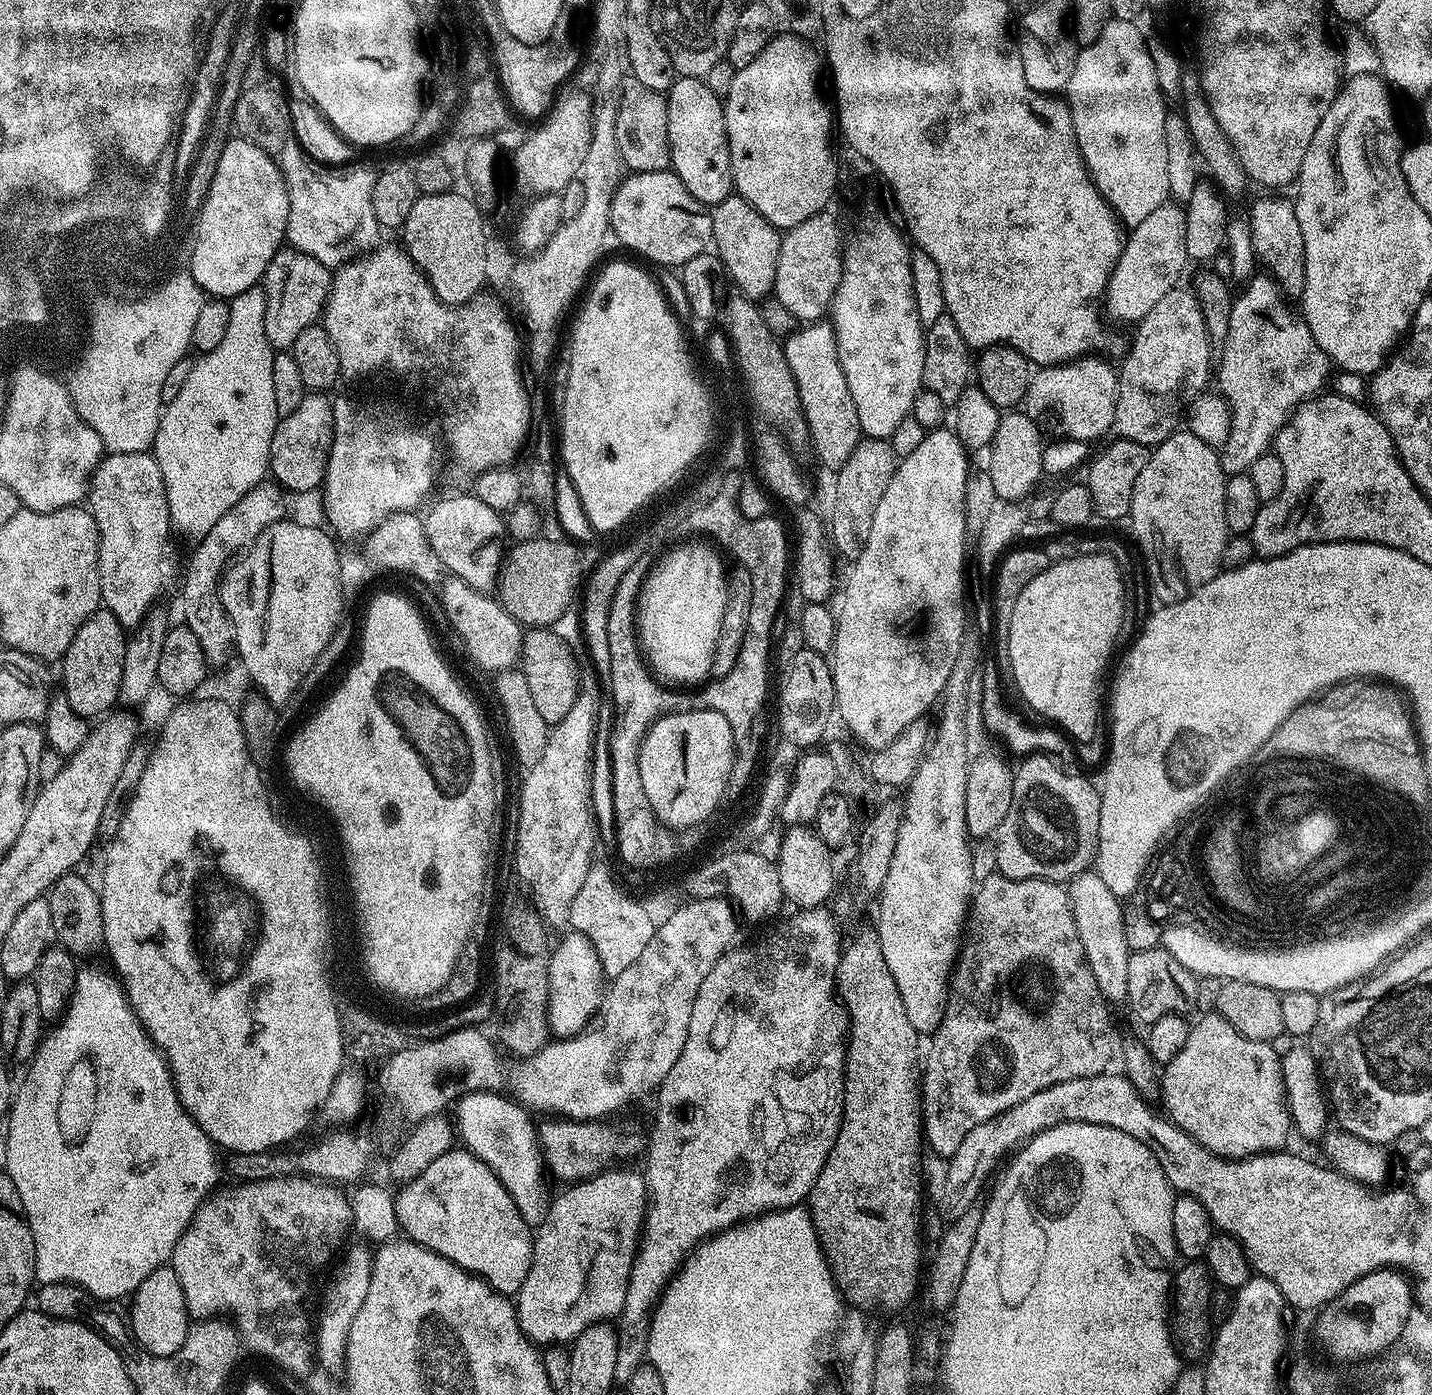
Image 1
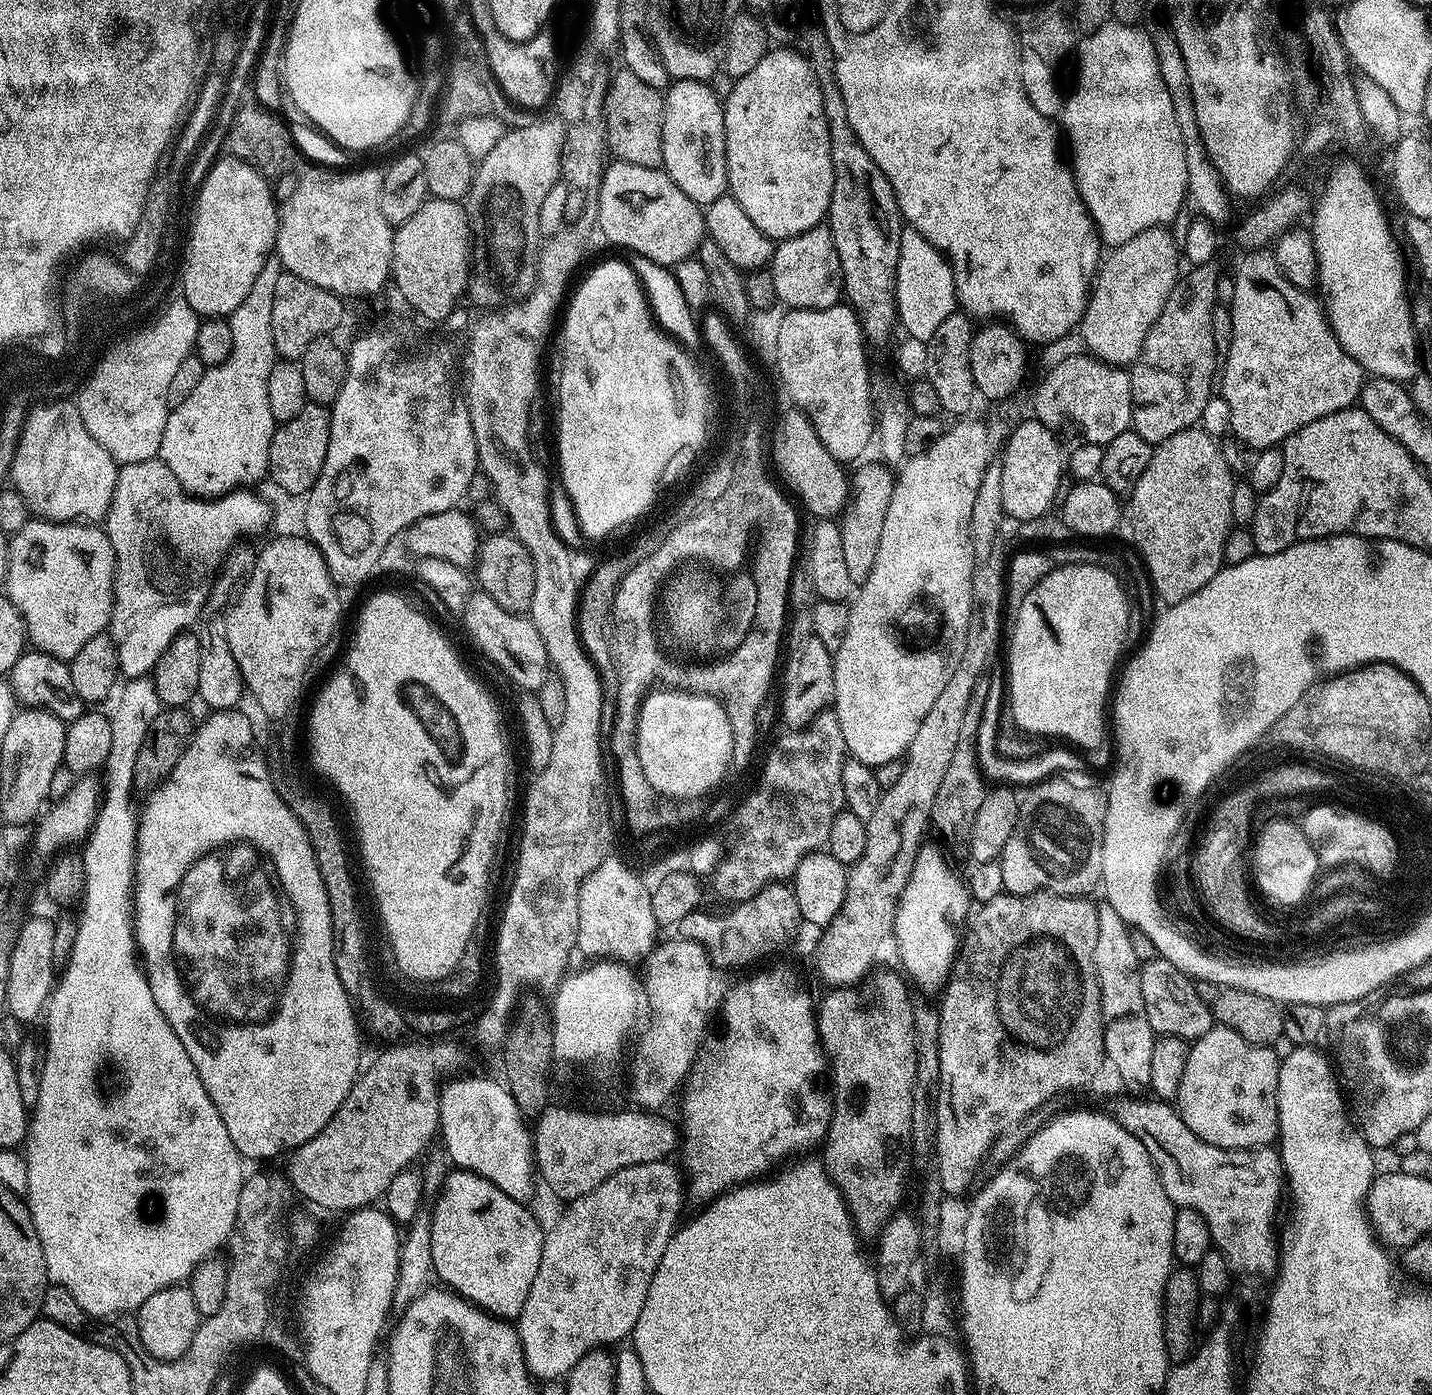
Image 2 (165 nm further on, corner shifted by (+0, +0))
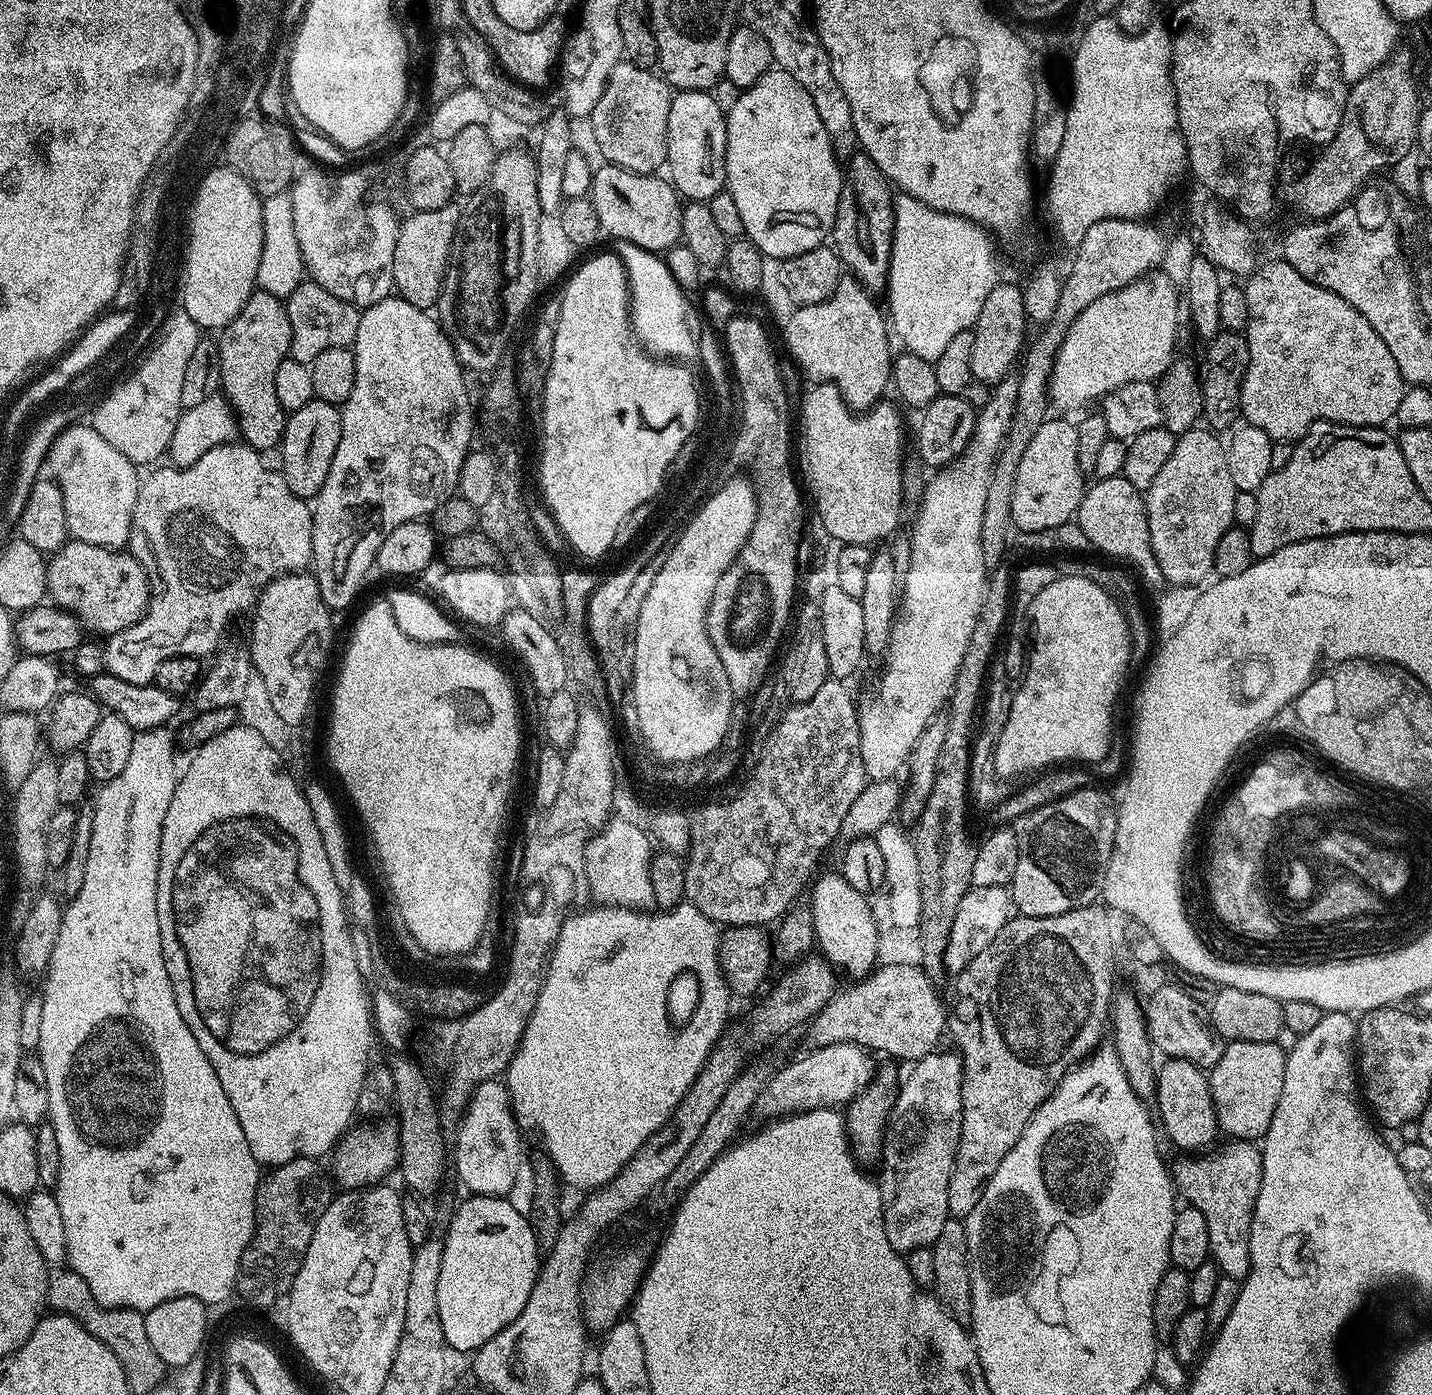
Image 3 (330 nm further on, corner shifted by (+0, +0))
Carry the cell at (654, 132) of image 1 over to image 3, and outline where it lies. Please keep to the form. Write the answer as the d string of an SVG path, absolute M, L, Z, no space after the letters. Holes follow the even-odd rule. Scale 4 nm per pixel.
M627 62L616 64L590 117L592 136L603 159L643 176L659 173L668 159L668 119L674 92L663 75L653 72Z

